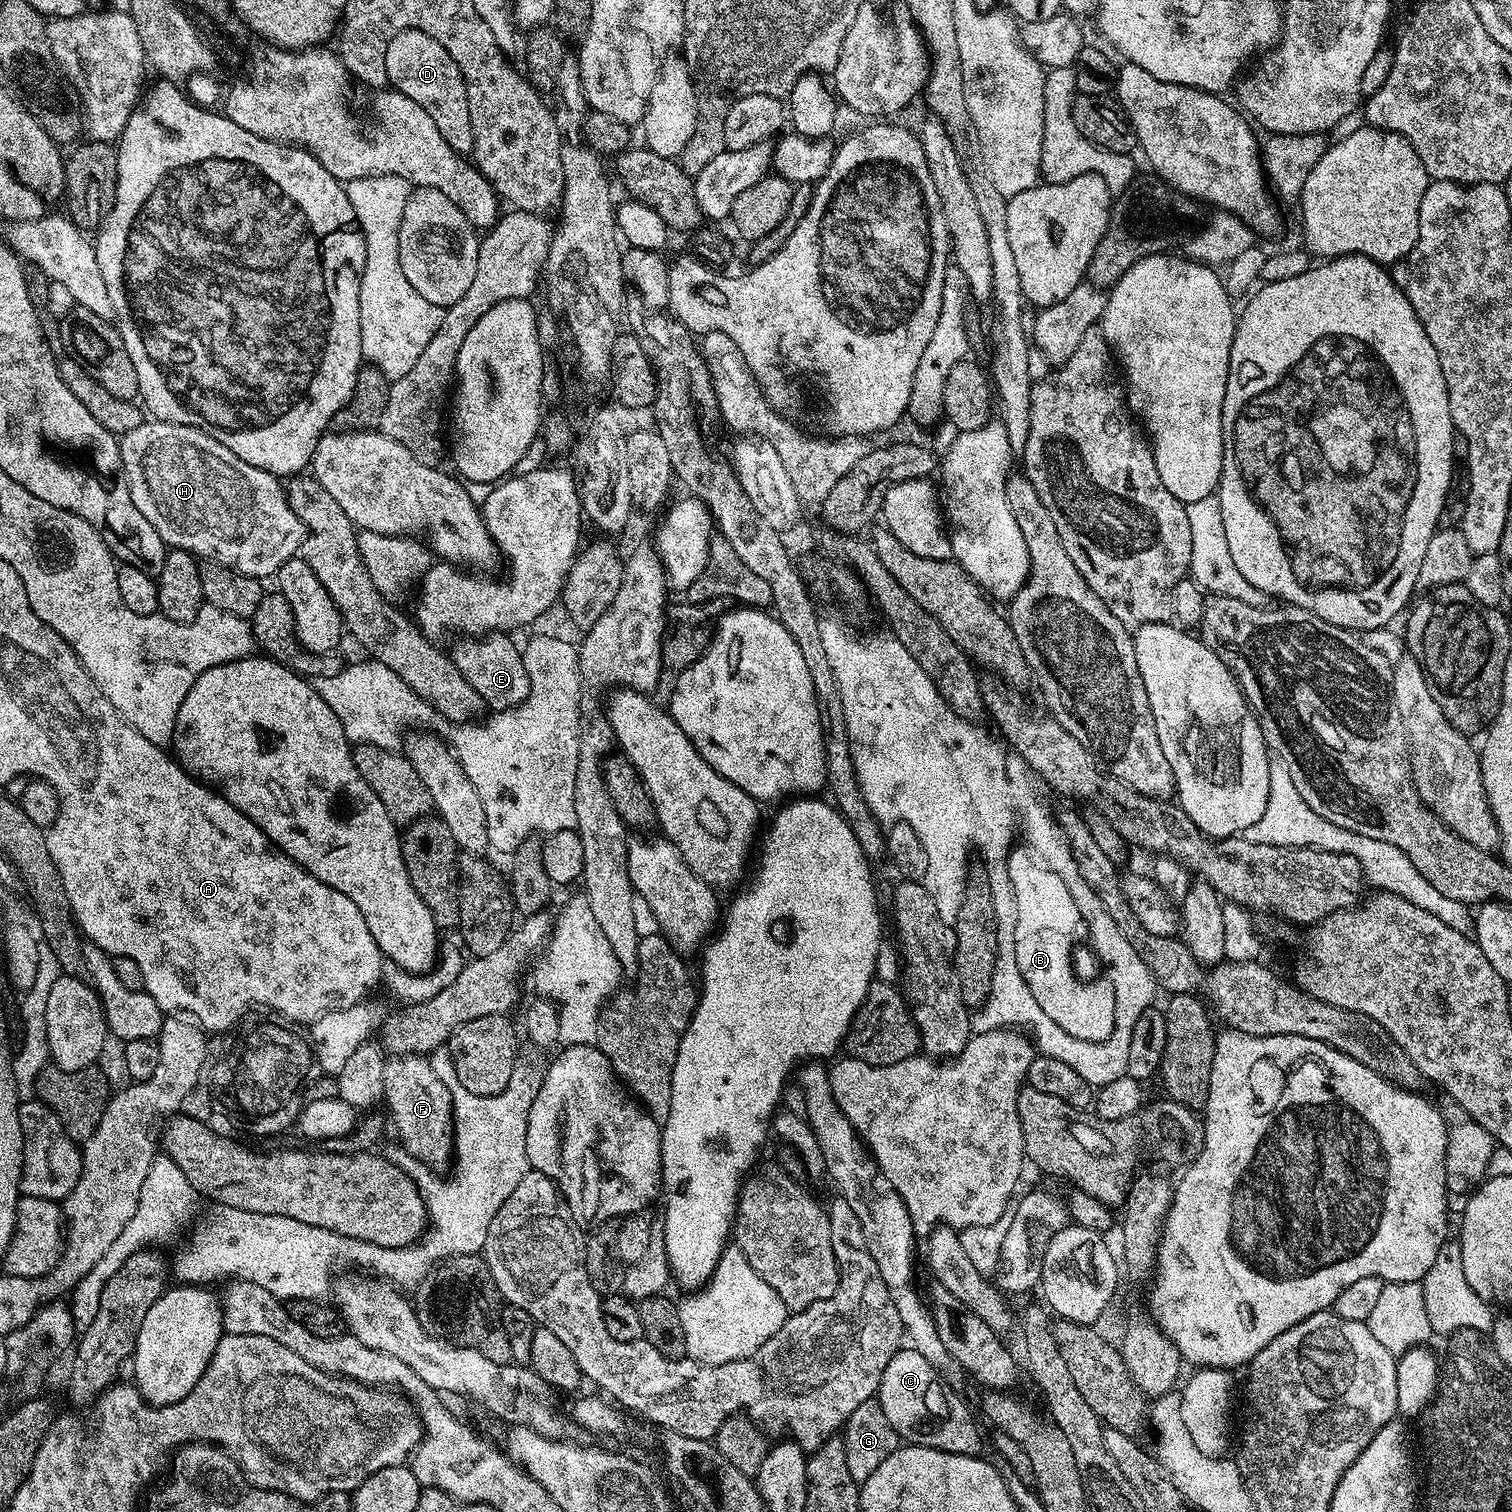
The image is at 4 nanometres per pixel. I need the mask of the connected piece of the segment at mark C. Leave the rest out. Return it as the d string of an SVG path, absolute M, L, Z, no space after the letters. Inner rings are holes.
M911 1346L901 1347L882 1370L878 1399L886 1422L894 1426L901 1441L950 1454L980 1456L980 1428L964 1400L943 1380L941 1373Z

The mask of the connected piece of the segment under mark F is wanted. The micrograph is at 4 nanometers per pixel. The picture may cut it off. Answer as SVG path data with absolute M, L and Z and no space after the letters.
M424 1054L389 1055L382 1070L383 1103L392 1111L396 1132L404 1143L403 1151L433 1170L440 1170L454 1156L454 1121L451 1092L434 1074L429 1057Z

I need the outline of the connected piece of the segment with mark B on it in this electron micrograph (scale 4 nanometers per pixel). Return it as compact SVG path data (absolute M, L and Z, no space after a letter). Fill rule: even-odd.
M1032 932L1024 936L1014 936L1012 952L1014 952L1012 954L1014 968L1020 980L1024 982L1028 994L1034 994L1034 1002L1040 1004L1044 1016L1052 1022L1052 1026L1056 1026L1064 1036L1067 1036L1073 1045L1103 1046L1109 1044L1113 1038L1118 1038L1117 990L1108 988L1116 984L1098 982L1098 984L1092 984L1092 988L1080 988L1076 980L1072 980L1072 972L1070 972L1068 958L1066 958L1066 940L1060 934Z

